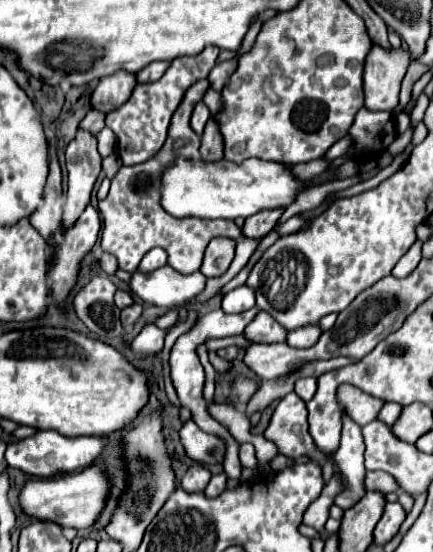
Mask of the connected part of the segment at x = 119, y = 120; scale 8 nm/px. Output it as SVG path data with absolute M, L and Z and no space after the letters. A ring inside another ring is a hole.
M208 47L200 55L174 59L170 69L166 71L166 75L160 81L136 85L132 97L122 105L122 113L108 113L106 115L106 125L118 137L118 155L120 155L124 165L144 163L150 157L154 157L156 151L160 151L160 147L164 145L166 135L168 135L168 125L170 125L172 113L180 105L188 87L194 85L196 81L208 77L212 67L216 65L218 53L220 53L220 49Z

